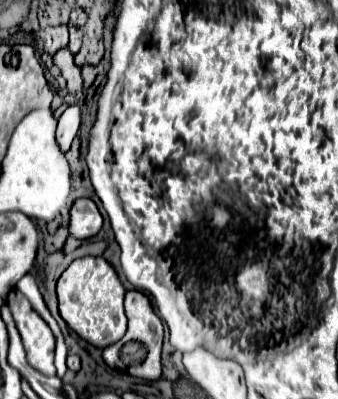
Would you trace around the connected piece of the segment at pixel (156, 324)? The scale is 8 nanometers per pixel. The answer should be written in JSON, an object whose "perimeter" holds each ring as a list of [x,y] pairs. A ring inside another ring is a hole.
{"perimeter":[[[140,290],[126,292],[124,309],[126,316],[128,316],[128,330],[118,342],[104,348],[104,354],[102,354],[104,362],[110,368],[116,368],[116,370],[122,370],[122,372],[128,370],[130,376],[138,376],[142,380],[152,380],[154,382],[162,376],[162,362],[160,362],[162,338],[164,338],[162,320],[156,316],[150,300]]]}

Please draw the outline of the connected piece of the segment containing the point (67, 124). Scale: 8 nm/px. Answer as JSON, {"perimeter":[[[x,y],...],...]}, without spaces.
{"perimeter":[[[72,104],[72,106],[68,106],[64,110],[64,114],[58,120],[58,136],[56,136],[56,140],[60,140],[64,152],[70,148],[72,140],[76,138],[78,130],[80,130],[80,114],[82,114],[82,108]]]}

